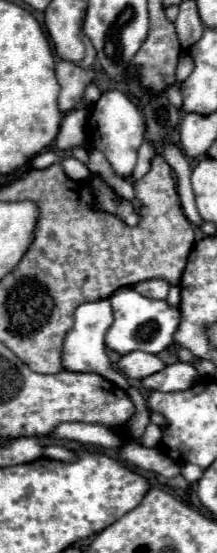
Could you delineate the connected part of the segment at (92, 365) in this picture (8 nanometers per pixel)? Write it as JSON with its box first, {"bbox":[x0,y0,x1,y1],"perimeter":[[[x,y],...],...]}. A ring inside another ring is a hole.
{"bbox":[61,300,129,390],"perimeter":[[[99,300],[93,304],[81,304],[74,314],[73,328],[67,332],[65,340],[63,340],[63,348],[61,348],[61,364],[65,370],[69,372],[95,372],[99,376],[103,376],[105,380],[113,382],[115,386],[127,390],[129,382],[123,374],[115,372],[115,368],[111,366],[107,352],[105,352],[105,332],[109,328],[109,324],[113,324],[113,312],[111,312],[111,304],[109,300]]]}

